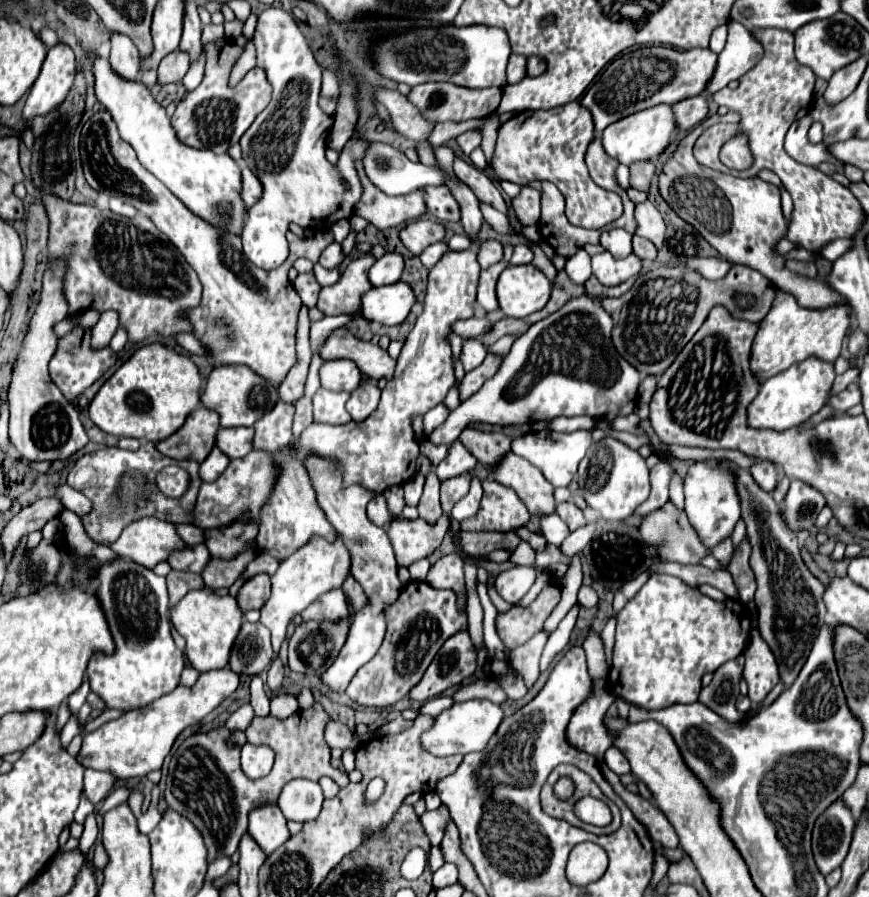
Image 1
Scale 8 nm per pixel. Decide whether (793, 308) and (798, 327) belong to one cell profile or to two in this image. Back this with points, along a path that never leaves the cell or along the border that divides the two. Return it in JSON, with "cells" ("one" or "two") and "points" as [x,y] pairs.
{"cells":"one","points":[[792,318]]}

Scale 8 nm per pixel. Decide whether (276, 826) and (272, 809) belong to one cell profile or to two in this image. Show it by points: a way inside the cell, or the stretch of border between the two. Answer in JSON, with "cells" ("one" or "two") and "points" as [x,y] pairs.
{"cells":"one","points":[[268,817]]}

